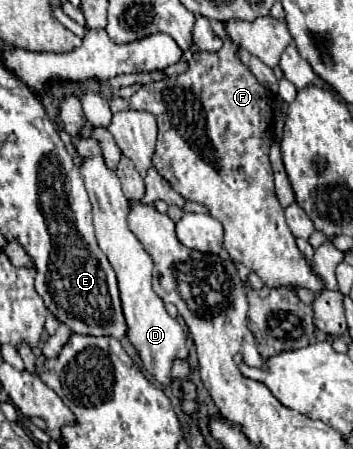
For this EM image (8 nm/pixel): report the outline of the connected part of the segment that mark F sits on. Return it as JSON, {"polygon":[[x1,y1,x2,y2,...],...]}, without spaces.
{"polygon":[[227,41,217,53,195,53,189,61,189,69,177,77,165,77,163,81,143,85,129,99,113,97,111,109,113,113,117,109,145,109,155,117,159,137,153,153,153,167,169,181,173,189,177,189,177,193,181,193,187,201,205,205,209,213,223,223,225,249,233,261,253,269,269,287,307,287,321,293,323,281,311,271,309,261,297,249,295,237,285,223,283,207,273,191,273,171,269,163,269,147,273,143,273,111,267,97,267,89,239,61,237,45]]}

